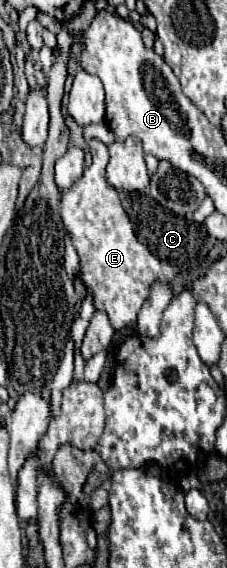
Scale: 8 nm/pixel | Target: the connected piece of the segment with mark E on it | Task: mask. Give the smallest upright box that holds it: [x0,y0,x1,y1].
[62,139,164,331]

